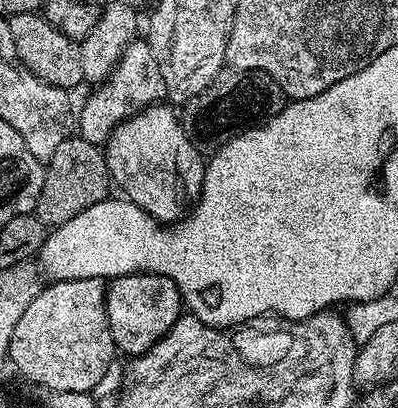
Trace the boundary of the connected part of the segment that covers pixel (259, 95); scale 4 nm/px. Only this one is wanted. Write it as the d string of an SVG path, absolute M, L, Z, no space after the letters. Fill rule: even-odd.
M223 67L210 85L196 98L181 105L180 119L188 138L203 154L213 154L234 136L271 120L286 107L288 98L282 87L268 74L252 70Z

